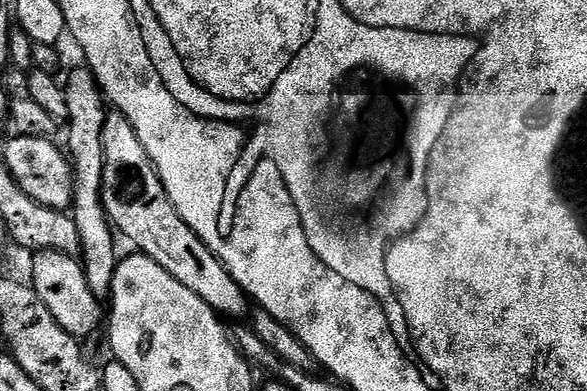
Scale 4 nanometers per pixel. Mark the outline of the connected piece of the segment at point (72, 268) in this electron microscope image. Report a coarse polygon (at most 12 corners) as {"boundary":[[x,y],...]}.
{"boundary":[[33,253],[34,292],[69,336],[101,324],[103,305],[71,253]]}

